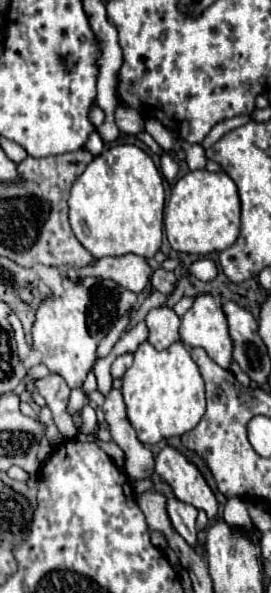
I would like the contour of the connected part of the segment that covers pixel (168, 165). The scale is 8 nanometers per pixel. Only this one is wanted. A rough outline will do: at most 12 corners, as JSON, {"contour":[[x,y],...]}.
{"contour":[[161,154],[161,172],[173,184],[177,170],[175,158]]}

